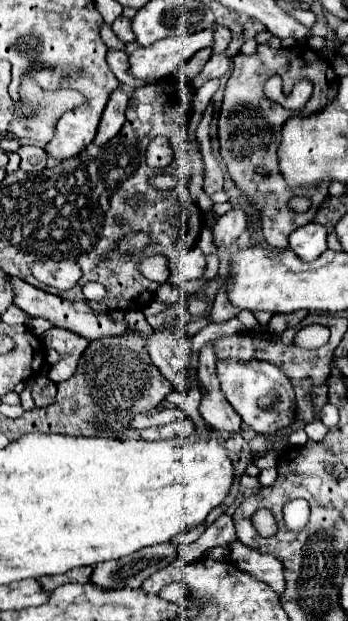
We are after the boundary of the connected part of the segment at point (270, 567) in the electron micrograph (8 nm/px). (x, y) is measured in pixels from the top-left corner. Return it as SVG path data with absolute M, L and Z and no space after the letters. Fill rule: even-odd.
M231 541L229 549L231 549L231 561L241 571L245 571L245 573L249 573L249 575L253 575L257 579L263 579L279 595L285 591L283 563L279 559L275 559L273 555L255 551L255 549L243 545L241 541Z

